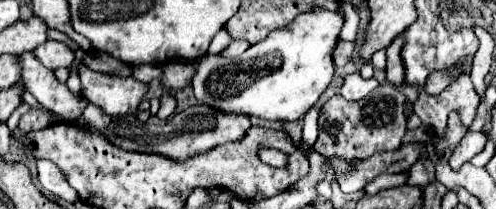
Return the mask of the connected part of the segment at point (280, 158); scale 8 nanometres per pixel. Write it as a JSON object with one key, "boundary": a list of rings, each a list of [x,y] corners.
{"boundary":[[[261,148],[259,150],[259,158],[265,162],[265,164],[271,164],[271,166],[279,166],[283,168],[287,164],[287,158],[279,152],[279,150],[269,150],[269,148]]]}

